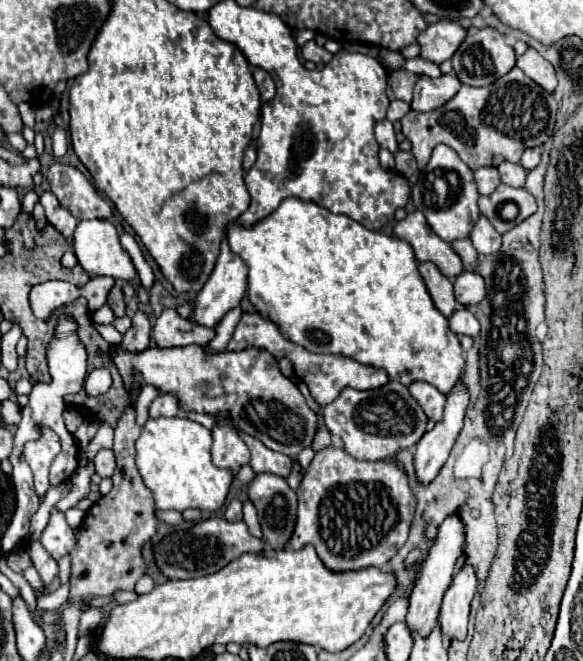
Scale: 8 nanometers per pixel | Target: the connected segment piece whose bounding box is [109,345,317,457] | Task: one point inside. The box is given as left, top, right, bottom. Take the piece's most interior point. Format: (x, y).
(248, 387)

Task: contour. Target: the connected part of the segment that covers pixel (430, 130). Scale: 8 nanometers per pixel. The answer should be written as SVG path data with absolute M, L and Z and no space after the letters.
M513 67L505 77L489 87L461 85L457 95L443 107L427 113L409 111L403 119L403 135L413 143L411 153L419 169L425 169L435 145L445 143L457 151L461 161L471 169L499 167L503 161L519 163L527 147L537 147L553 135L557 117L555 97L529 79L519 67Z

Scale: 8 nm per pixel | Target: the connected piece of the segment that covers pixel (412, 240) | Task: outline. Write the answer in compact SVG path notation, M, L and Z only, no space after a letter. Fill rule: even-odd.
M413 211L403 221L397 221L393 235L413 247L415 259L419 263L431 261L445 277L455 279L463 271L459 255L427 225L421 211Z

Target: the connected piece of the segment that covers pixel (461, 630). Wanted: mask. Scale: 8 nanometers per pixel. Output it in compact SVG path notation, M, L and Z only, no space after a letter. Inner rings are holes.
M463 565L453 577L441 605L439 613L439 629L445 643L463 641L467 637L467 621L469 621L469 603L473 599L477 587L475 569Z

